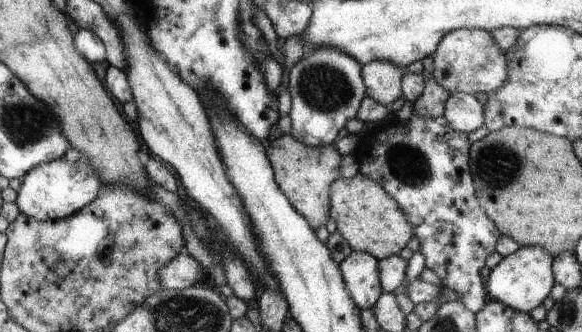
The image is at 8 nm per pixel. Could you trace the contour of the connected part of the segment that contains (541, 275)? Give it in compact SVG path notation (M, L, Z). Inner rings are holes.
M519 246L519 249L504 257L488 276L488 292L491 300L502 301L513 309L529 313L551 293L553 279L553 263L555 257L541 246Z

